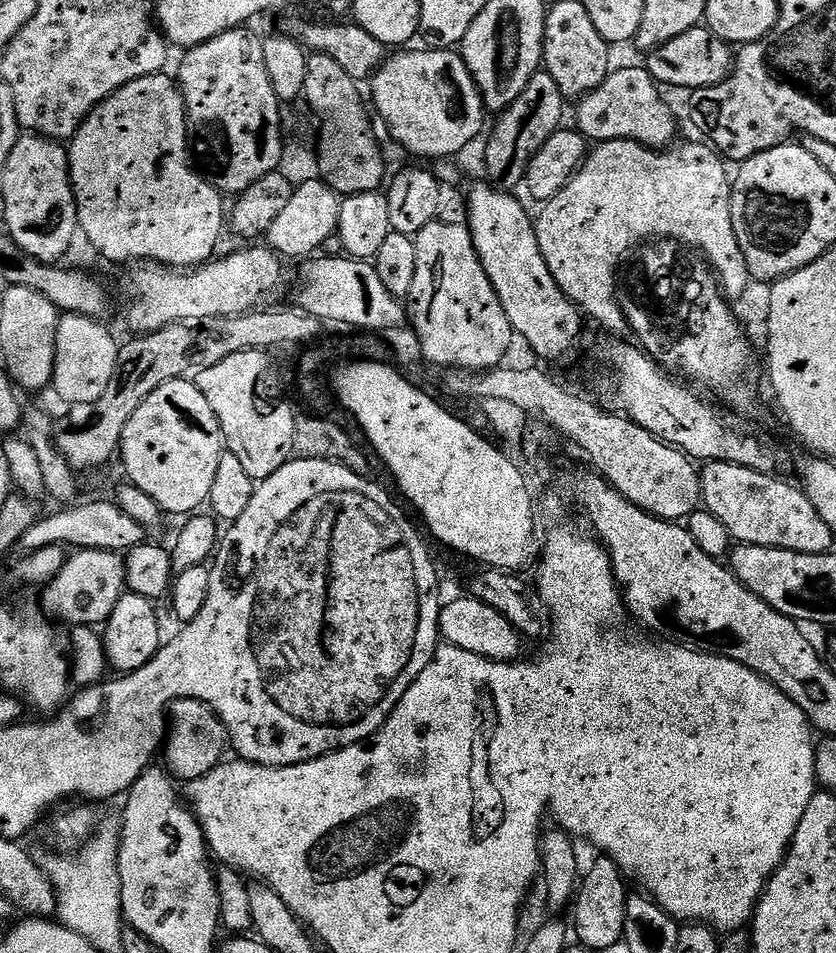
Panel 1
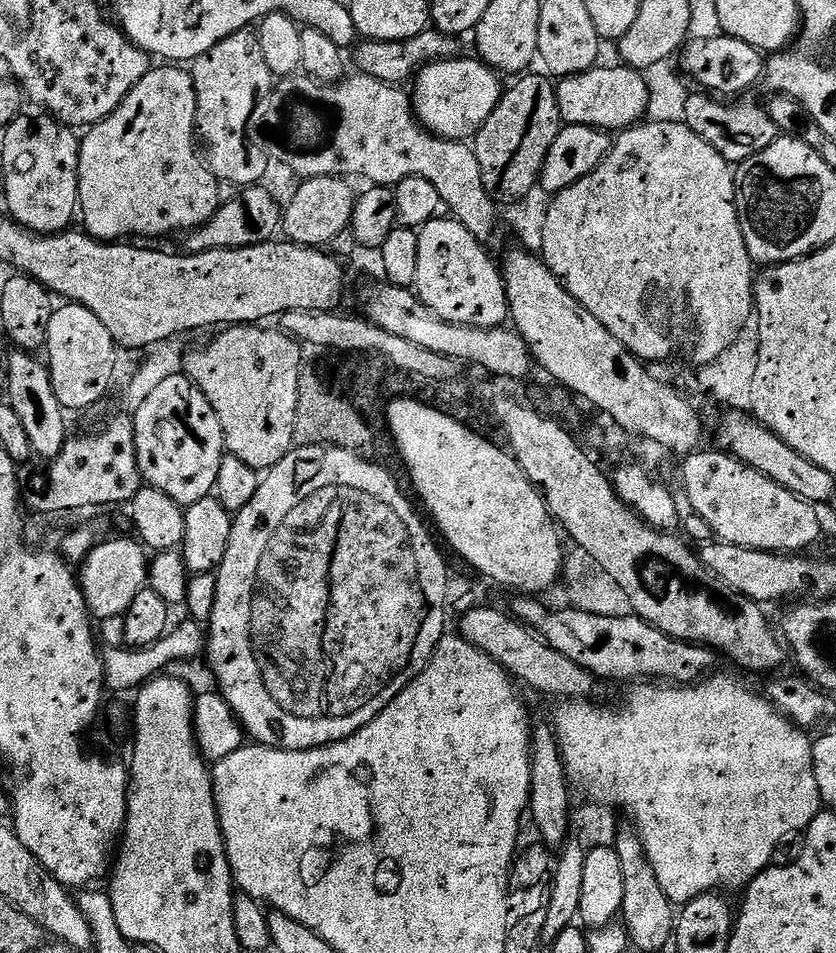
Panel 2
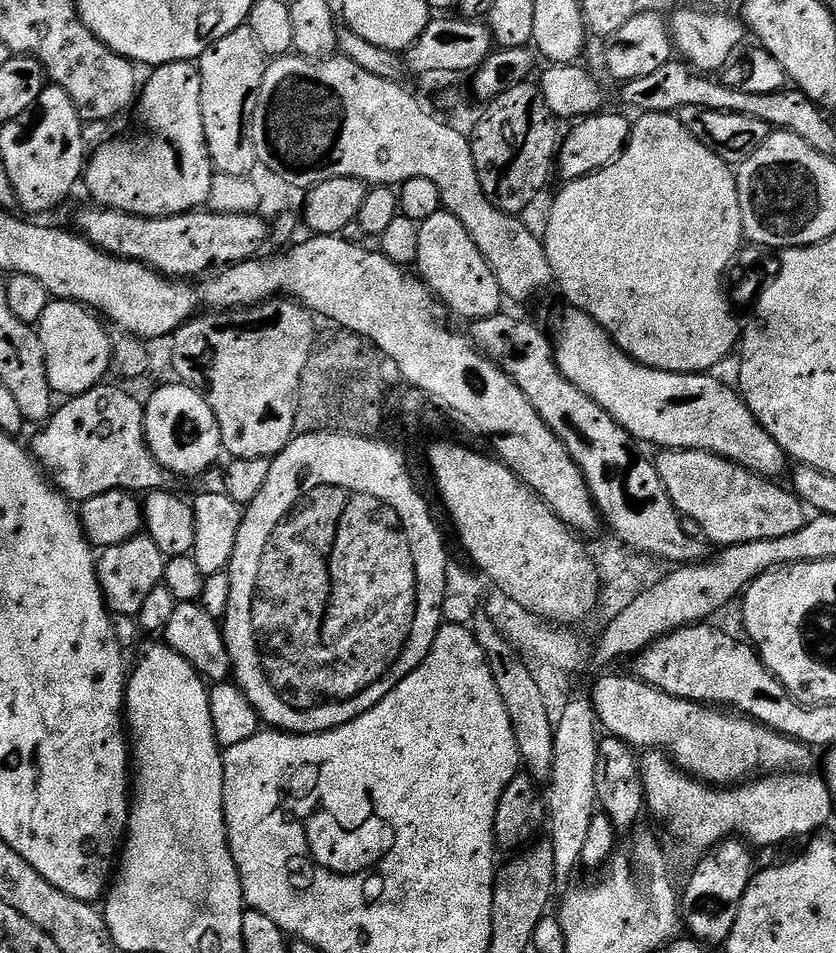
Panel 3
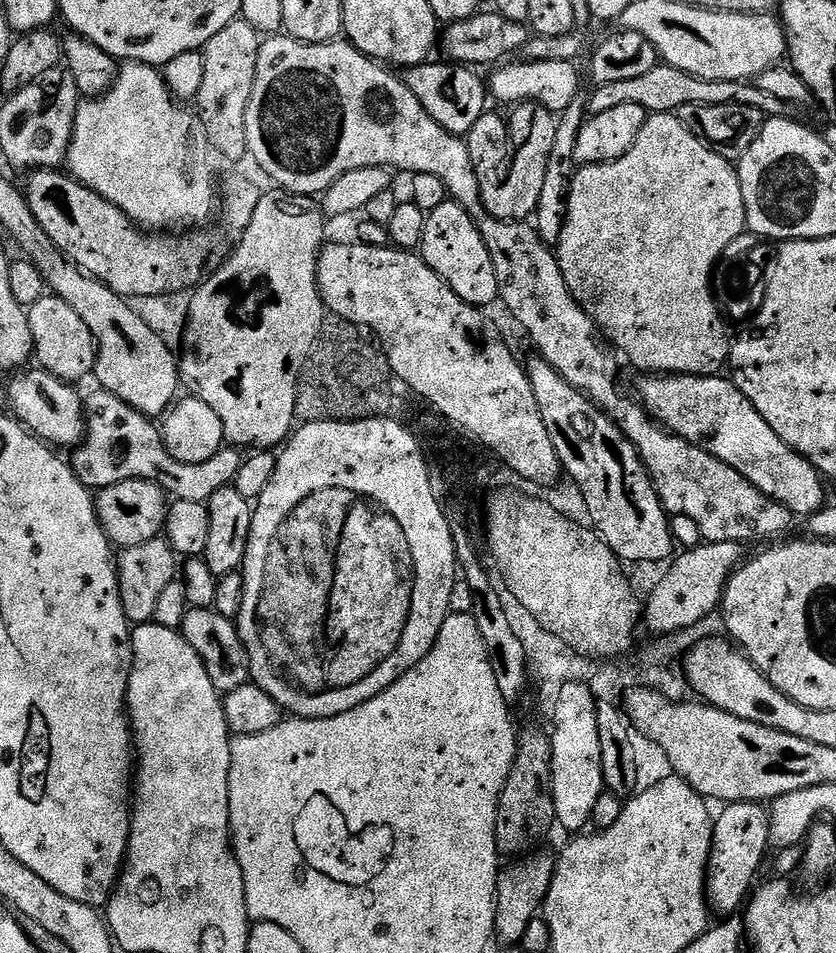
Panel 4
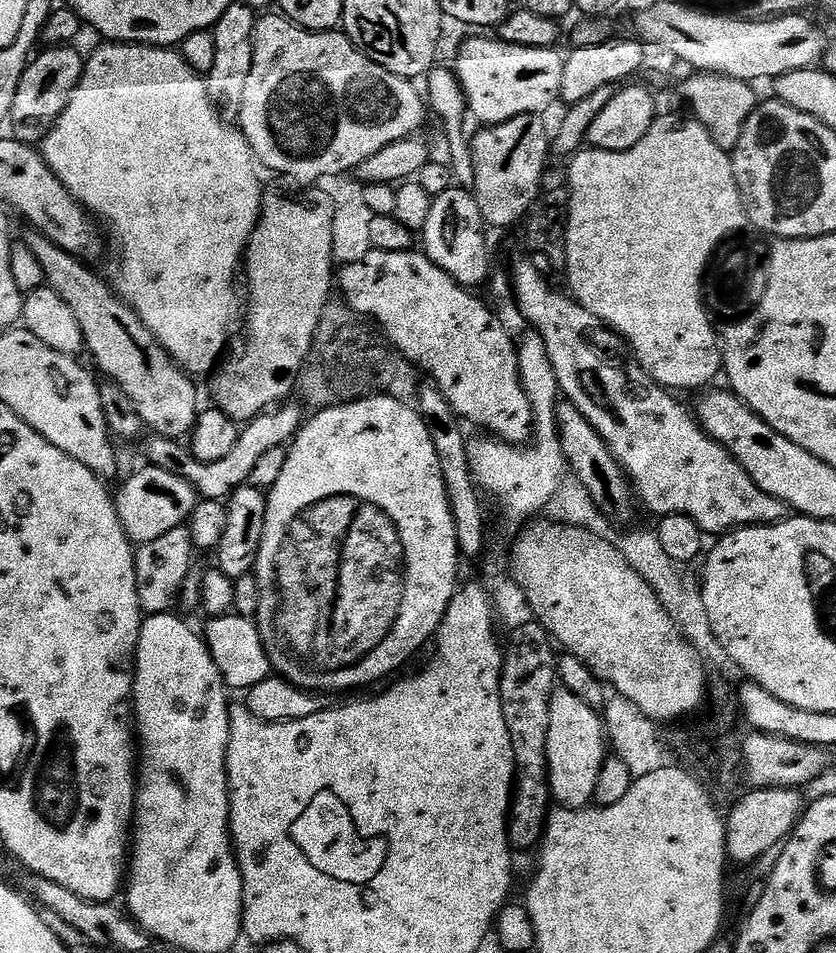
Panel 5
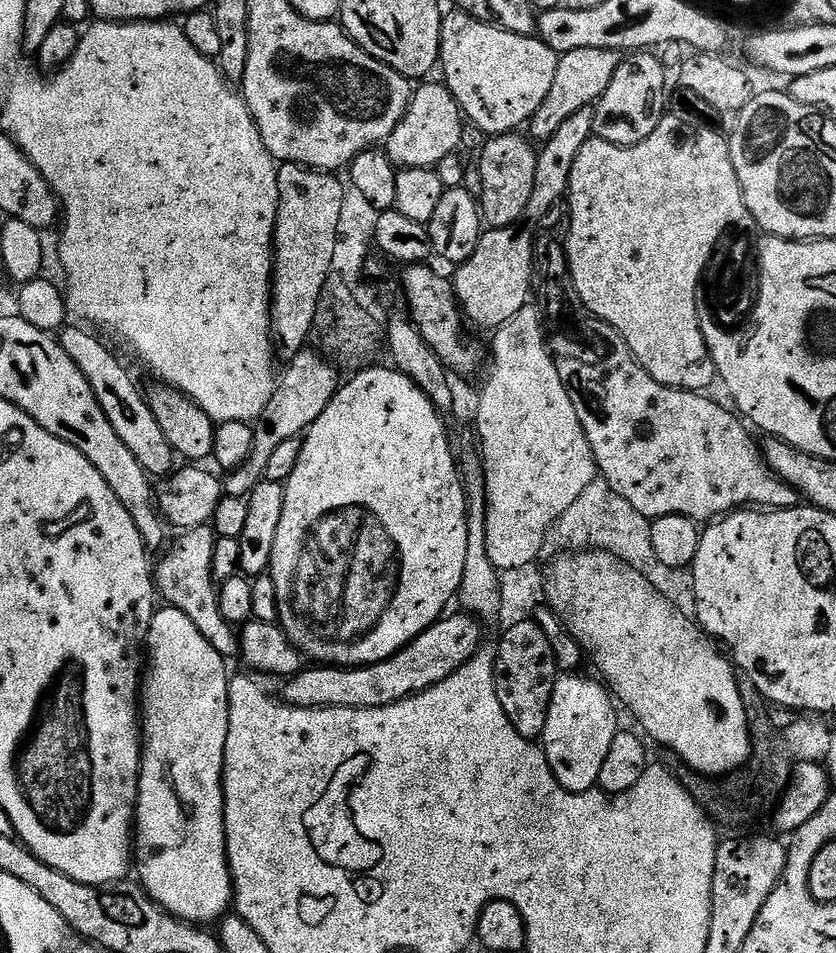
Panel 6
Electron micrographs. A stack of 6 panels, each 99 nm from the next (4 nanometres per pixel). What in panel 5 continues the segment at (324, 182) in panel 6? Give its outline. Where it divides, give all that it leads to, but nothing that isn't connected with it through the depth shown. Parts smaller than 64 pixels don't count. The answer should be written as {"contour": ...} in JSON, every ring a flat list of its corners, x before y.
{"contour":[[316,186,296,191,300,192,263,193,260,217,252,237,248,239,248,249,242,261,243,275,248,275,246,319,243,321,244,345,237,356,229,355,211,377,215,407,237,422,253,420,255,416,261,416,263,412,285,403,291,397,288,396,291,392,293,395,300,367,308,357,312,339,318,330,318,318,322,318,322,310,330,303,331,296,328,295,334,292,331,226,335,207,332,199]]}

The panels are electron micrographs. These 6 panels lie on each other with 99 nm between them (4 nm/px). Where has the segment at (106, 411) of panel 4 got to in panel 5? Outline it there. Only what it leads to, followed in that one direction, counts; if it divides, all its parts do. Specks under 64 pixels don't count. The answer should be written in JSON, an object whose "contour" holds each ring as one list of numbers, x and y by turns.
{"contour":[[285,402,263,412,261,416,255,416,253,420,247,421,246,426,240,428,240,437,231,447,230,454,226,454,226,458,222,458,218,462,196,460,181,441,168,440,164,436,155,434,149,435,143,441,143,443,145,442,144,456,148,459,145,461,153,468,170,470,170,474,186,478,186,482,190,482,190,486,194,486,197,497,206,500,227,501,228,497,234,494,234,490,238,490,243,484,248,483,250,470,254,470,254,465,258,462,258,458,262,458,262,454,267,454,268,451,275,448,285,447,300,431,300,425,304,423,306,416,305,413,300,413,301,405,299,403,296,403,297,405,292,403]]}

